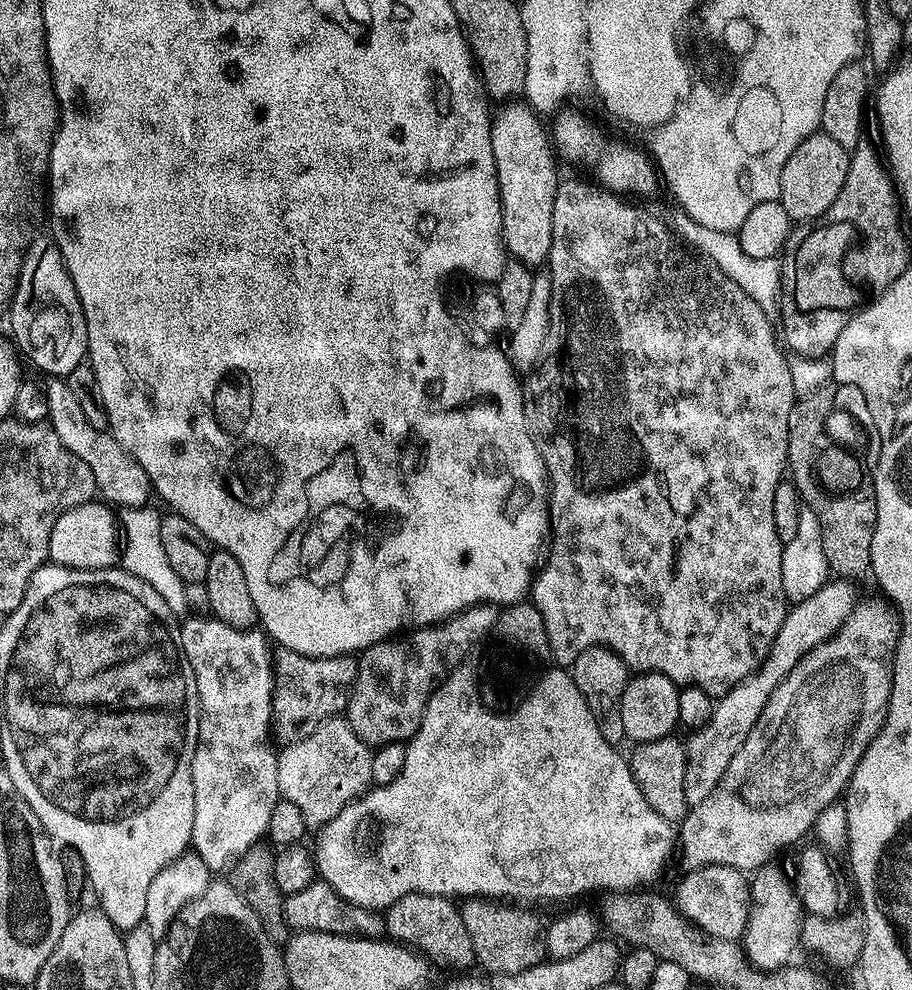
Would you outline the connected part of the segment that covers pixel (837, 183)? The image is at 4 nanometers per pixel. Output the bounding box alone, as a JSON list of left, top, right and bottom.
[780,130,849,222]

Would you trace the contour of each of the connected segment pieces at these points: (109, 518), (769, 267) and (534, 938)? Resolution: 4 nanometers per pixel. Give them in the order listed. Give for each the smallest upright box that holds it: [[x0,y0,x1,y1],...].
[[48,502,121,570],[666,206,782,317],[459,898,548,974]]

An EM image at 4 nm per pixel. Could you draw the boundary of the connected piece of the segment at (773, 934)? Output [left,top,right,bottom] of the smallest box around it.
[742,862,806,971]

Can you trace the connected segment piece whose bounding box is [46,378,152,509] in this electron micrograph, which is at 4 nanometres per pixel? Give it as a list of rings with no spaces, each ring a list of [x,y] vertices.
[[[52,378],[47,382],[49,383],[46,384],[47,423],[52,425],[54,434],[58,434],[58,438],[62,438],[62,446],[66,446],[66,450],[70,450],[70,454],[82,458],[82,462],[86,462],[86,466],[90,466],[90,470],[94,474],[97,493],[109,505],[120,504],[121,509],[145,507],[149,503],[148,492],[150,496],[152,488],[146,470],[142,470],[142,466],[138,466],[135,458],[112,437],[111,431],[90,426],[82,406],[78,406],[78,402],[74,398],[74,390],[70,390],[67,382],[60,378]]]

